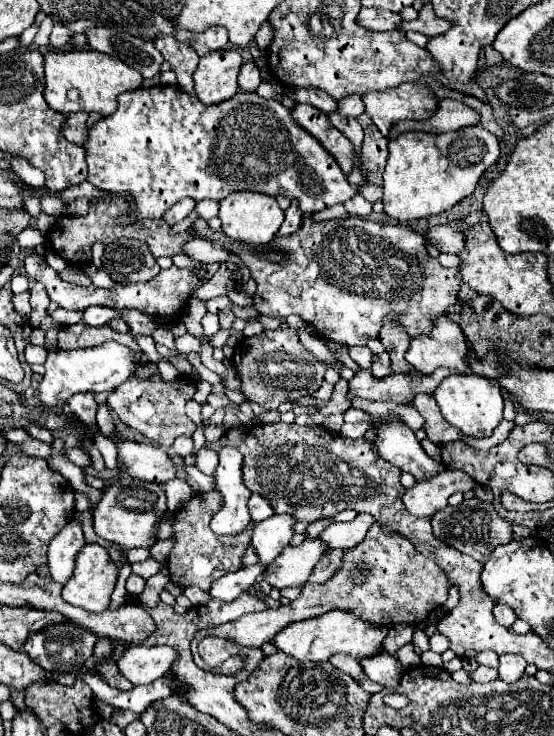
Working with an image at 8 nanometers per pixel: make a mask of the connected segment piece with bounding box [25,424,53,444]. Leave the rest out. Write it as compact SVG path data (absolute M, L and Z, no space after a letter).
M31 424L31 426L27 426L25 430L27 430L33 438L37 438L37 440L41 440L41 442L47 442L47 444L53 442L53 434L51 434L51 430L47 430L47 428L43 428L43 426L35 426L35 424Z

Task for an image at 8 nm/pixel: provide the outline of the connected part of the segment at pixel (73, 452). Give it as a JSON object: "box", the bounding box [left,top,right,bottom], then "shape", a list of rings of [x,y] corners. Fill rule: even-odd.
{"box":[65,446,91,468],"shape":[[[75,446],[75,448],[65,448],[65,456],[67,460],[71,460],[75,466],[79,468],[87,468],[91,466],[91,456],[87,452],[83,452],[83,448]]]}

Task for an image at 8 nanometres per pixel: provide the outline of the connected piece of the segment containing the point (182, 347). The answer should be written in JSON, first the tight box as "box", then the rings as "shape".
{"box":[175,333,201,356],"shape":[[[189,333],[187,335],[176,337],[175,344],[177,344],[177,350],[179,350],[179,352],[201,356],[201,340]]]}

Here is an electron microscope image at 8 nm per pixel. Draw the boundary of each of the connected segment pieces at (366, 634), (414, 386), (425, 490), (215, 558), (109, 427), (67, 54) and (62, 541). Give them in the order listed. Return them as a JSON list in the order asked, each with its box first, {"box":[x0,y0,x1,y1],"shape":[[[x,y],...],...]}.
[{"box":[273,610,389,662],"shape":[[[331,610],[319,618],[301,620],[301,622],[287,626],[273,638],[273,644],[281,652],[285,652],[297,660],[327,662],[333,654],[349,654],[361,662],[363,658],[377,656],[383,650],[383,640],[387,636],[387,632],[389,632],[389,628],[379,628],[379,624],[371,624],[371,622],[355,616],[353,612]]]},{"box":[349,368,451,404],"shape":[[[439,368],[433,374],[389,374],[381,380],[373,378],[369,370],[359,370],[349,380],[349,400],[363,398],[371,402],[393,402],[407,404],[419,392],[435,392],[439,382],[447,378],[451,370]]]},{"box":[403,470,475,516],"shape":[[[443,470],[439,476],[433,476],[431,480],[417,482],[411,490],[403,494],[403,504],[407,512],[415,516],[433,516],[439,508],[447,506],[447,500],[455,492],[467,492],[475,488],[475,480],[471,476],[463,474],[461,470]]]},{"box":[169,490,253,592],"shape":[[[211,490],[211,492],[203,492],[203,494],[195,494],[191,498],[191,502],[187,502],[183,508],[179,508],[179,512],[175,512],[173,518],[173,548],[169,552],[169,576],[171,582],[175,582],[177,586],[199,586],[203,592],[211,590],[211,584],[229,574],[229,572],[237,572],[239,568],[243,568],[243,554],[247,550],[247,546],[251,544],[251,528],[253,524],[249,524],[239,536],[219,536],[215,532],[211,532],[209,522],[213,518],[213,514],[222,507],[222,497],[219,492]]]},{"box":[97,404,117,438],"shape":[[[105,404],[99,406],[99,412],[97,412],[97,424],[99,424],[101,432],[107,434],[107,438],[113,438],[113,436],[115,436],[115,432],[117,432],[117,430],[115,430],[115,422],[113,422],[111,412],[109,412],[109,408],[107,408]]]},{"box":[45,50,143,116],"shape":[[[65,50],[45,54],[45,100],[53,110],[63,114],[83,110],[109,116],[117,110],[117,96],[121,92],[141,88],[141,82],[143,76],[135,68],[95,50]]]},{"box":[49,534,85,584],"shape":[[[57,534],[51,544],[49,544],[49,570],[51,578],[59,584],[67,584],[69,578],[73,576],[75,560],[81,548],[85,546],[85,536],[83,534]]]}]

